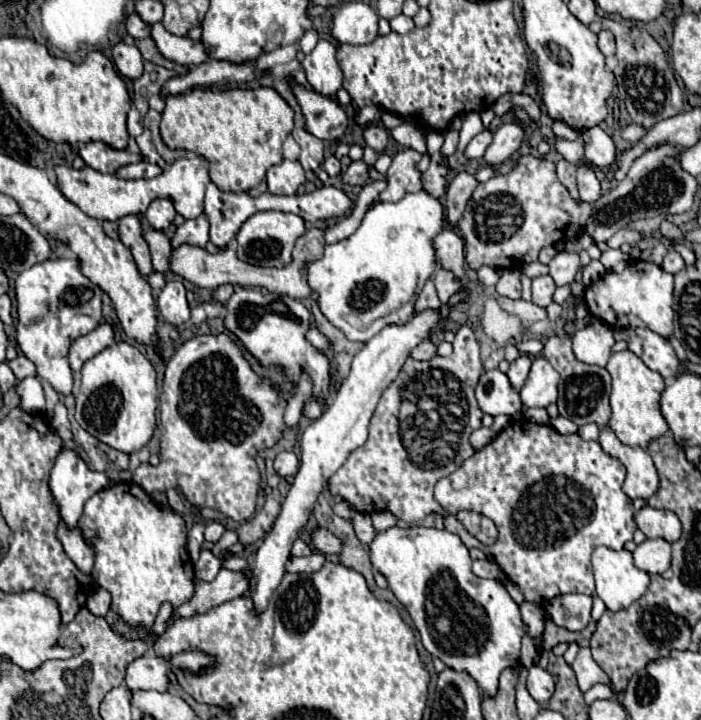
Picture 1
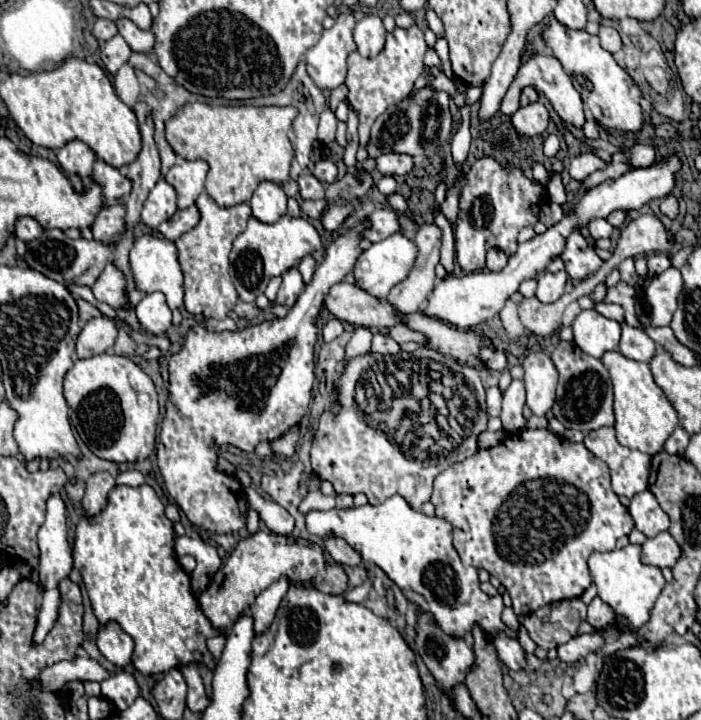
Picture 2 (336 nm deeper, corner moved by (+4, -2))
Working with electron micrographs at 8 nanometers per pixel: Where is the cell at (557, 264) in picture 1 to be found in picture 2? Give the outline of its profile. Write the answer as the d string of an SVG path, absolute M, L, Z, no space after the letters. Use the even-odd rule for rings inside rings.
M579 228L571 232L571 236L565 242L565 250L561 252L559 258L563 260L565 270L573 280L583 280L589 272L595 272L603 264L603 260L593 252L593 248L581 236Z

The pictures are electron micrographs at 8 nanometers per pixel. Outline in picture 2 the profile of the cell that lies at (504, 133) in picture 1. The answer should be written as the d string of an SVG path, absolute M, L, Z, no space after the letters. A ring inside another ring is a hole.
M535 102L535 104L529 104L525 108L519 108L511 116L511 126L523 138L541 136L547 130L547 124L549 124L549 112L541 102Z

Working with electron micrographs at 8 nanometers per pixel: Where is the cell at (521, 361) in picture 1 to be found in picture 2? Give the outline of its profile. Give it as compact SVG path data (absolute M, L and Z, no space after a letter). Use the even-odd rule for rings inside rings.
M513 380L503 394L503 414L501 422L507 432L519 432L525 428L527 420L523 418L525 406L525 388L521 380Z

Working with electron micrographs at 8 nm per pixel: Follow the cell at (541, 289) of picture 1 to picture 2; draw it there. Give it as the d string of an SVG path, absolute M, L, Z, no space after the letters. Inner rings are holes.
M561 270L561 272L545 272L541 274L537 280L539 280L539 286L537 286L537 298L543 302L543 304L549 304L549 302L555 302L559 300L559 296L563 296L565 292L565 284L567 284L567 272Z

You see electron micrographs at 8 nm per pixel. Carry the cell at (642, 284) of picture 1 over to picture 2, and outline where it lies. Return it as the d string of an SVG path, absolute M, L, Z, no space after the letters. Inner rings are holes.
M669 268L651 278L649 286L643 290L643 300L647 304L651 326L669 326L671 316L677 308L677 296L683 290L683 278L677 268Z

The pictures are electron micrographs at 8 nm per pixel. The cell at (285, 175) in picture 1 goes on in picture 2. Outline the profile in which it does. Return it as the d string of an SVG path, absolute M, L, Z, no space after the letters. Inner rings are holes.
M261 182L249 200L253 208L253 216L261 222L277 222L287 214L287 196L283 188L275 182Z

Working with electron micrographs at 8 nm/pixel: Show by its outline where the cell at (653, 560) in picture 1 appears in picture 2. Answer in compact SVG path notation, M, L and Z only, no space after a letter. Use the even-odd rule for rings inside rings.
M661 532L655 538L645 540L645 544L641 548L643 548L643 552L641 552L643 564L651 564L657 568L671 568L681 556L679 546L671 538L669 532Z

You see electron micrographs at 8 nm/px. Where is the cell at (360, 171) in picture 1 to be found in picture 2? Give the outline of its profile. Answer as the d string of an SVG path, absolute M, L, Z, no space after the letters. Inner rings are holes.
M303 174L297 180L299 184L299 194L301 198L325 198L325 184L321 180L315 180L313 174Z

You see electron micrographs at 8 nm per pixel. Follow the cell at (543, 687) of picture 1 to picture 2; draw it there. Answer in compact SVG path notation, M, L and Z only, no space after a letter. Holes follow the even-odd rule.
M499 634L497 638L493 638L493 644L495 644L495 650L499 654L499 660L503 660L503 664L509 670L519 672L519 670L523 670L527 666L525 650L521 648L521 644L517 640L511 640L505 634Z

